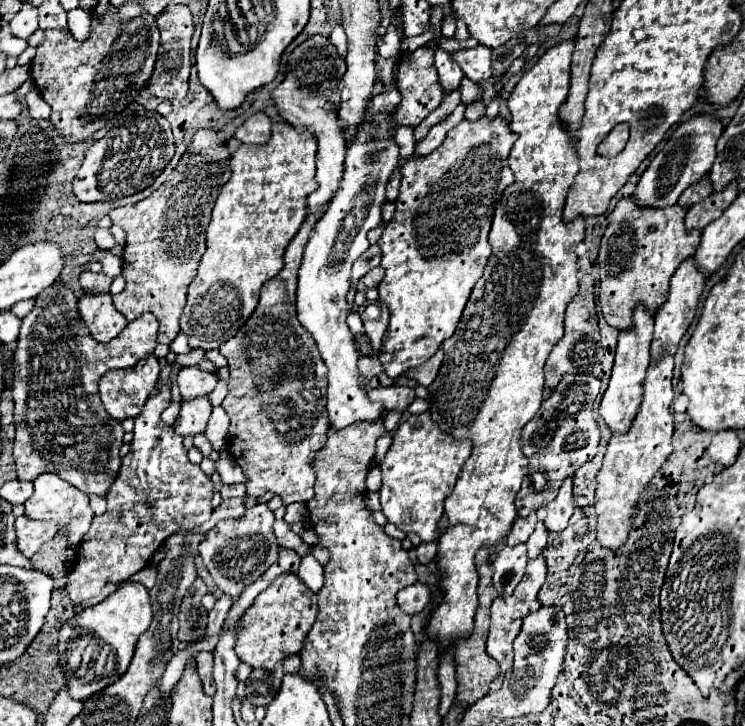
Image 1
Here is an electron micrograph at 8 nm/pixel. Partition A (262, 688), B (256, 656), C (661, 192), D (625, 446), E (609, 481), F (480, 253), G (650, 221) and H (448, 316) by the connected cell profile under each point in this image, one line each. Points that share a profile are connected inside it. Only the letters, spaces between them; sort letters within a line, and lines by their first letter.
A
B
C
D E
F H
G

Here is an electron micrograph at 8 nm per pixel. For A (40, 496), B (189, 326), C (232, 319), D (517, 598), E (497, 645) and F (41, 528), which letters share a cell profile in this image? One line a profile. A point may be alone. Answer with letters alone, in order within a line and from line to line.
A
B C
D E
F

